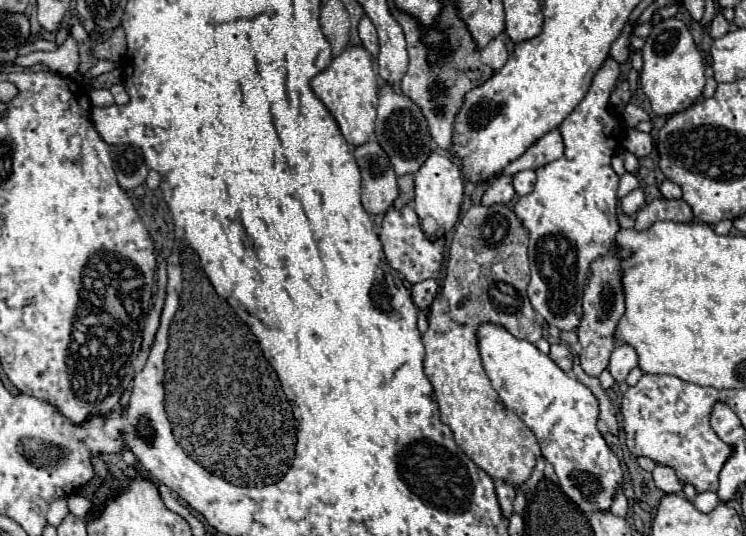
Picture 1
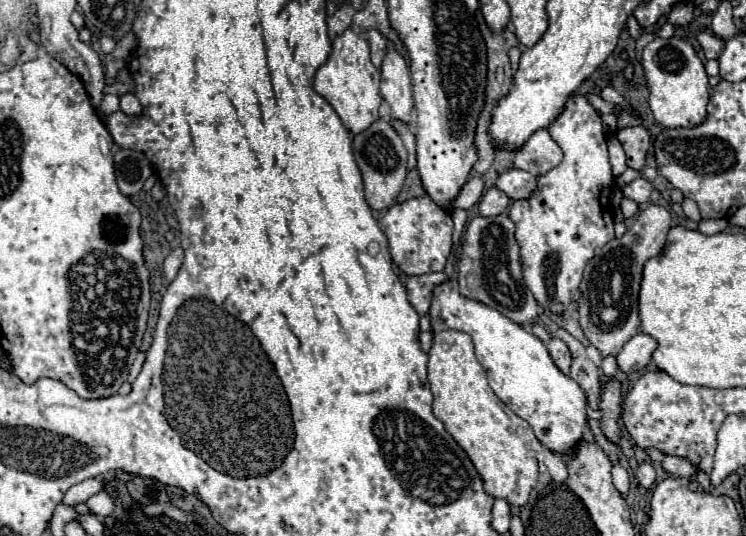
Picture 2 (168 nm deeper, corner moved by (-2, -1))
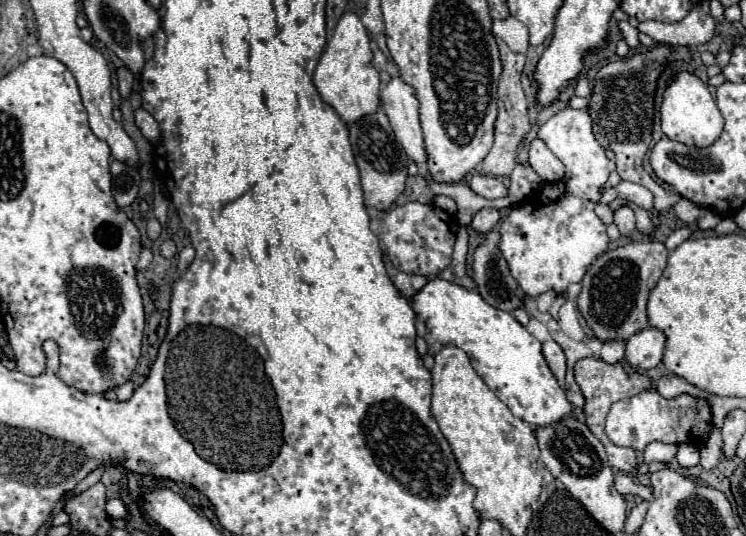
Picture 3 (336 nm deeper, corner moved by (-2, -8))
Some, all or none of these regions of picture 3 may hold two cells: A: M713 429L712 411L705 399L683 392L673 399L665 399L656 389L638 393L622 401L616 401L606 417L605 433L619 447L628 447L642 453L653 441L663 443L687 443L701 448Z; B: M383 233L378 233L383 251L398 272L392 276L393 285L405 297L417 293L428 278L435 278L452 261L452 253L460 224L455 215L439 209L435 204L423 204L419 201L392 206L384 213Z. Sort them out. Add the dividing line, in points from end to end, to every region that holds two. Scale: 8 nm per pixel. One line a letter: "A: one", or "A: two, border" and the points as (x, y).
A: one
B: two, border (398, 272), (420, 274), (427, 278)

